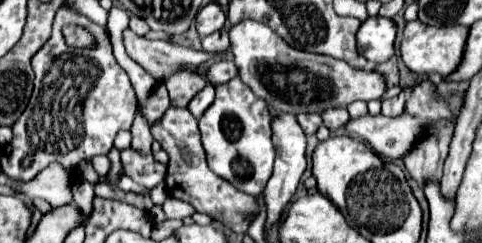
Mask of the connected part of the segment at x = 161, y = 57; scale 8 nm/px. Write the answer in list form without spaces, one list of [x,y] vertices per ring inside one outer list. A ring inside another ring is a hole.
[[[130,28],[122,32],[126,52],[132,60],[136,60],[146,72],[150,72],[158,82],[164,82],[168,76],[178,72],[182,66],[202,66],[206,60],[220,60],[224,56],[206,54],[206,52],[194,52],[190,48],[178,46],[174,42],[162,42],[162,40],[148,40],[142,36],[136,36]]]

